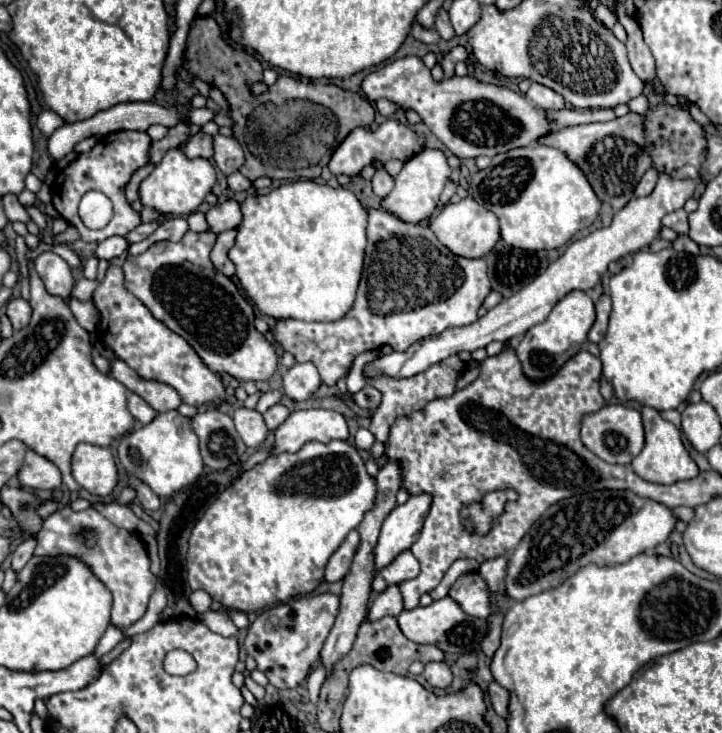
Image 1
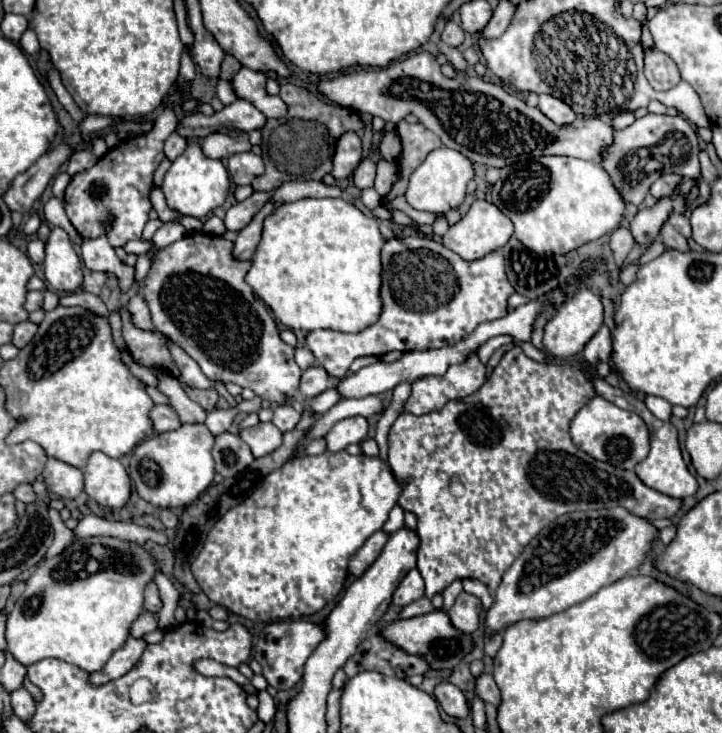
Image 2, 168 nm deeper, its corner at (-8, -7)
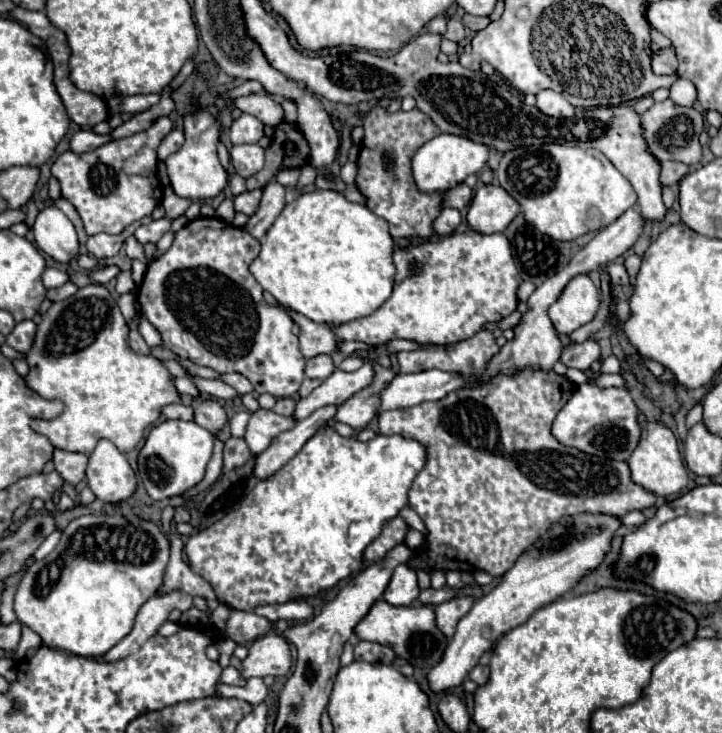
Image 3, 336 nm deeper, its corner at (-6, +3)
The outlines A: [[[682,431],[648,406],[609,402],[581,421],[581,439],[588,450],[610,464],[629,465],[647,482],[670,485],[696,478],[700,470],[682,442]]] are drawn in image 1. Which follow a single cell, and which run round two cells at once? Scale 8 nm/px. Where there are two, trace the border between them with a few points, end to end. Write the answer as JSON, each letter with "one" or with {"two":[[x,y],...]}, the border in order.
{"A":{"two":[[638,407],[644,431],[644,445],[631,460],[630,465]]}}

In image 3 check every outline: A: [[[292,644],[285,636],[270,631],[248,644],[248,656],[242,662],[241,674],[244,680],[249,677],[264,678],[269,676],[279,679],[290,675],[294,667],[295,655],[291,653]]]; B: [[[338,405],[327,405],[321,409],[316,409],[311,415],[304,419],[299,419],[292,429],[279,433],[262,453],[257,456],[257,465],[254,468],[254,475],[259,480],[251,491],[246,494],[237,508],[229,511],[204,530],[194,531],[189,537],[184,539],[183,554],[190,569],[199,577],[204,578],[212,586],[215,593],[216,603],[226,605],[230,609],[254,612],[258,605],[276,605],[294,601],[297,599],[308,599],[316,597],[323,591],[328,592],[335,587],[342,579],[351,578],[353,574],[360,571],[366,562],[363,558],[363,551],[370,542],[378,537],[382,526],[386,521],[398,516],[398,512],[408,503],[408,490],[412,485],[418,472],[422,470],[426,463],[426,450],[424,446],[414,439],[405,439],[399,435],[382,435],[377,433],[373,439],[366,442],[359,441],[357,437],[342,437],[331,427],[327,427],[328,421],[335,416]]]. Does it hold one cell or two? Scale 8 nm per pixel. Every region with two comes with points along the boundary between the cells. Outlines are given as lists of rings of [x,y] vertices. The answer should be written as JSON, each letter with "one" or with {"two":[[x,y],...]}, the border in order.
{"A":"one","B":{"two":[[326,427],[319,429],[283,465],[259,480]]}}

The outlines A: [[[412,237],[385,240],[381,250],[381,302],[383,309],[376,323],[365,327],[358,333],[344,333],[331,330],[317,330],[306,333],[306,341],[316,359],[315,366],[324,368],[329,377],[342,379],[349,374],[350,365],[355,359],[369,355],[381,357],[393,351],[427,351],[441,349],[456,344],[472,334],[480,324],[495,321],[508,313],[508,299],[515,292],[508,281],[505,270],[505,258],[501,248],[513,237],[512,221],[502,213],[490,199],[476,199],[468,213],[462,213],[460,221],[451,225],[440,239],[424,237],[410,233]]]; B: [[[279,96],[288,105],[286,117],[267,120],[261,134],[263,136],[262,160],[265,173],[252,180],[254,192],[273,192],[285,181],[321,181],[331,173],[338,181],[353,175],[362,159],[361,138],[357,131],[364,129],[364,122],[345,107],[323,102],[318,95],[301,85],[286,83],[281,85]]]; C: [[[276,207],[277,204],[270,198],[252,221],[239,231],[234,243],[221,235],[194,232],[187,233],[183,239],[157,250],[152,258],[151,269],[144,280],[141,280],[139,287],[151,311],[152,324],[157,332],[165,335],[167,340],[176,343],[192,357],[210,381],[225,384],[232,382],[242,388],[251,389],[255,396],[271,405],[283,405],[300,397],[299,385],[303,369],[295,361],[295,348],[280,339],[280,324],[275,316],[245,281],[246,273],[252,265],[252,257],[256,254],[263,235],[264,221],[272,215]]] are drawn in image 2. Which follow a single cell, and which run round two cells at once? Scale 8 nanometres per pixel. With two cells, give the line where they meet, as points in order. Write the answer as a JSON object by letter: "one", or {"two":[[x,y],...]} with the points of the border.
{"A":{"two":[[440,239],[444,245],[466,260],[474,260],[492,250],[500,250]]},"B":{"two":[[355,132],[346,131],[335,141],[331,156],[331,172]]},"C":{"two":[[234,243],[232,253],[237,258],[250,260]]}}

